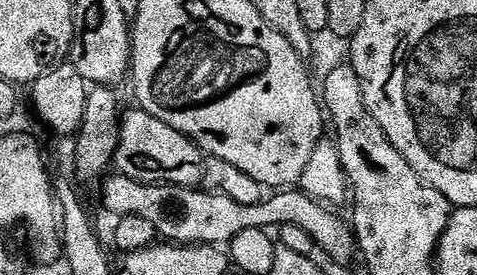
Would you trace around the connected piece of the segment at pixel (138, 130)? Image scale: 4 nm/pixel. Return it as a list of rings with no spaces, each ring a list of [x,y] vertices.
[[[134,107],[131,113],[121,114],[118,146],[114,152],[113,164],[117,172],[124,174],[128,179],[153,185],[179,185],[185,189],[197,189],[204,181],[202,150],[183,133],[148,115],[141,107]]]

